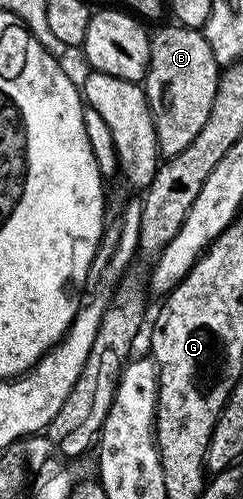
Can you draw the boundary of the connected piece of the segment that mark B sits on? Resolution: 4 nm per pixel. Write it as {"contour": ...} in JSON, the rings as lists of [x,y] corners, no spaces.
{"contour":[[[176,22],[170,25],[170,28],[161,28],[152,33],[149,41],[149,69],[143,81],[144,87],[149,90],[165,88],[162,92],[154,91],[151,96],[157,150],[165,158],[187,150],[187,146],[195,142],[195,134],[203,130],[211,114],[217,83],[221,81],[222,74],[204,31],[183,28]]]}

